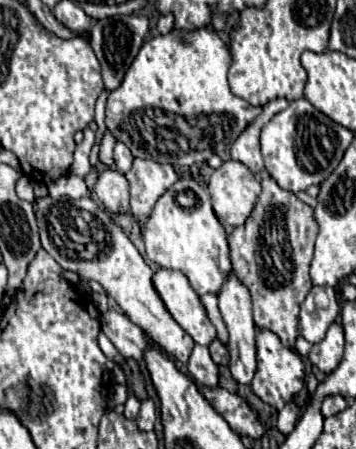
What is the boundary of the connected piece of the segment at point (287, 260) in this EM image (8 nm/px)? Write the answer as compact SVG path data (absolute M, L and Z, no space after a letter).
M267 177L263 179L263 191L249 219L227 235L233 269L251 291L255 325L271 329L289 349L293 349L299 337L299 307L313 287L309 265L317 233L319 225L315 223L313 207Z

